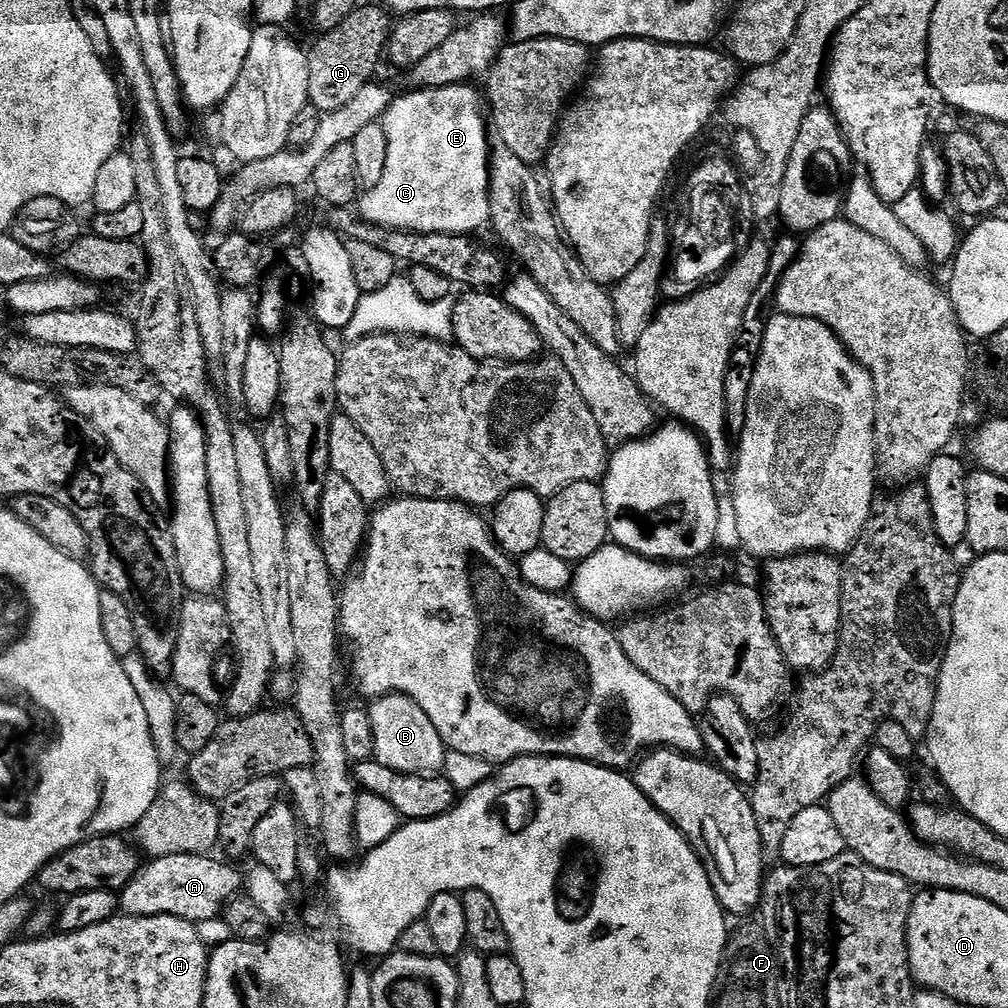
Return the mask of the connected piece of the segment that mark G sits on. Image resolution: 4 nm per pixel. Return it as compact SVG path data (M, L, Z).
M357 7L355 12L343 20L336 28L329 28L323 33L324 36L313 48L307 49L308 54L308 99L311 107L317 108L317 113L323 114L334 110L339 110L346 105L354 94L362 90L367 84L373 83L376 67L386 56L388 47L388 37L390 35L390 16L383 7L364 8Z

